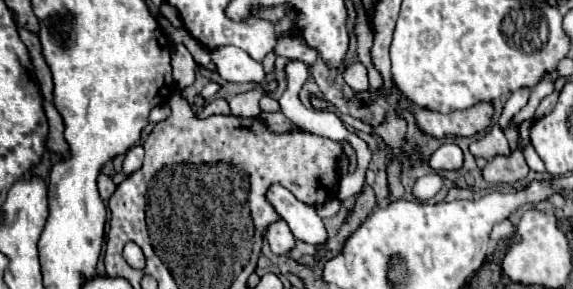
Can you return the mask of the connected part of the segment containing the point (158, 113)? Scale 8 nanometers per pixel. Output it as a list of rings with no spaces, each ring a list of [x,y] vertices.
[[[167,103],[156,106],[149,114],[148,121],[157,124],[165,120],[171,114],[171,109]]]

